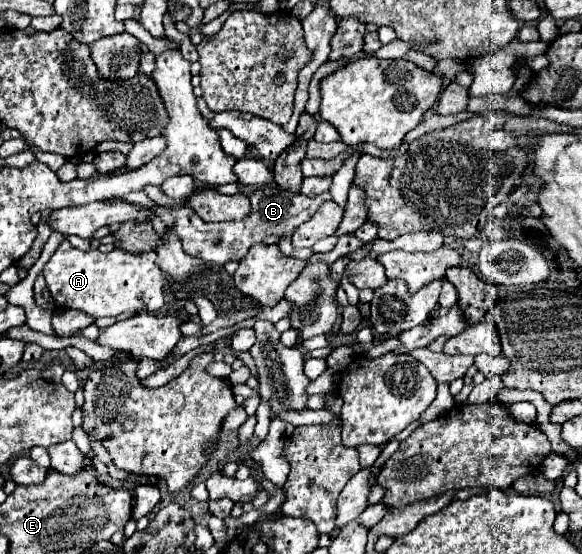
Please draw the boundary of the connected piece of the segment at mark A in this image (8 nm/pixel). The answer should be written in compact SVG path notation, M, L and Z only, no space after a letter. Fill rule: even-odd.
M64 240L44 266L44 278L58 308L80 310L94 318L118 316L126 310L152 314L164 306L164 282L154 250L142 254L120 248L108 254L102 254L98 249L82 252Z

